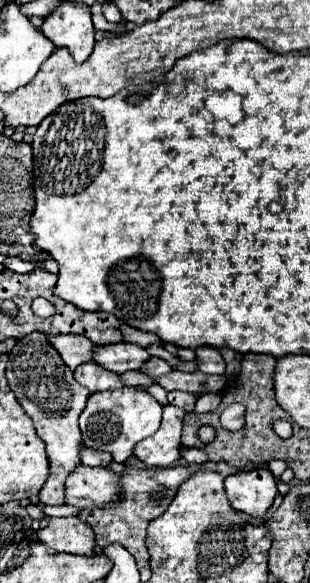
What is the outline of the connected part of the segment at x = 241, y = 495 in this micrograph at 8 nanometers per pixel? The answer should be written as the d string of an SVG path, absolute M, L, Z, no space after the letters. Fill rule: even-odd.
M253 468L227 476L225 492L235 510L261 518L277 494L277 484L267 468Z

